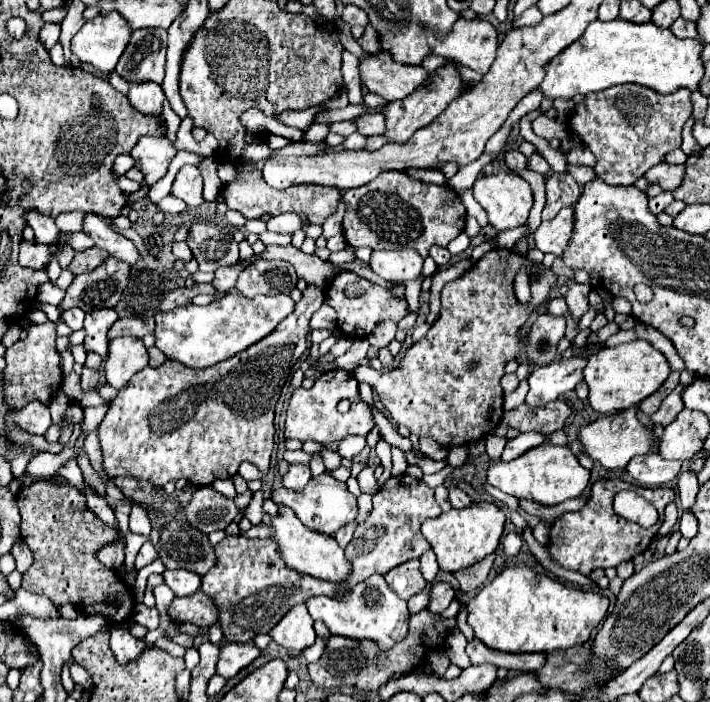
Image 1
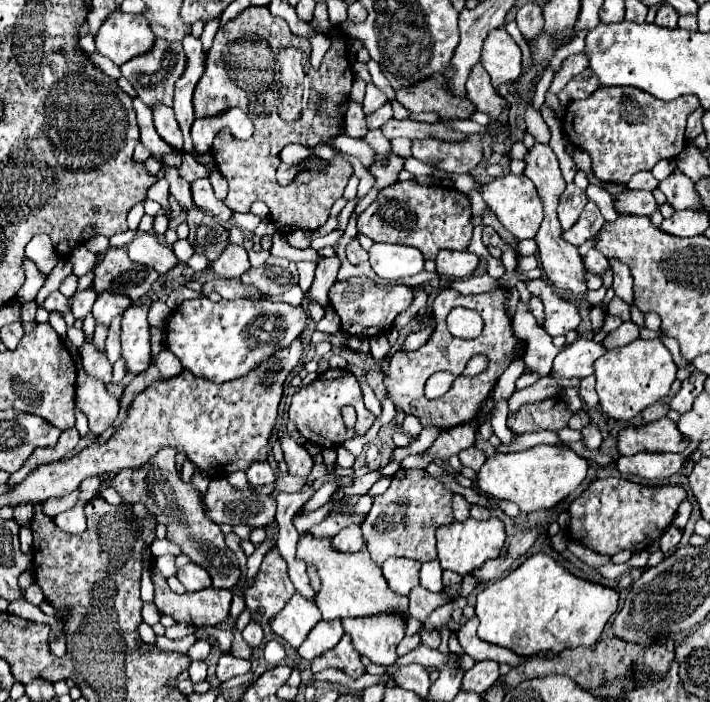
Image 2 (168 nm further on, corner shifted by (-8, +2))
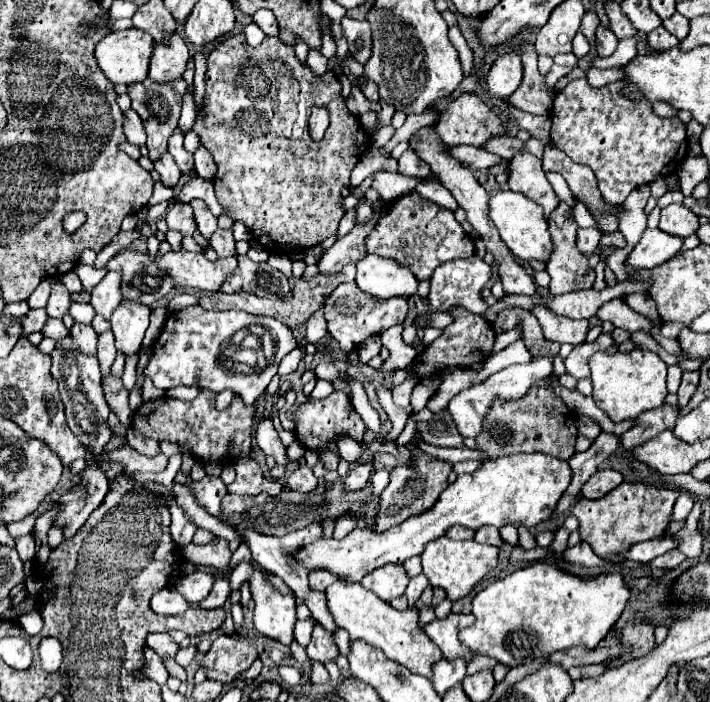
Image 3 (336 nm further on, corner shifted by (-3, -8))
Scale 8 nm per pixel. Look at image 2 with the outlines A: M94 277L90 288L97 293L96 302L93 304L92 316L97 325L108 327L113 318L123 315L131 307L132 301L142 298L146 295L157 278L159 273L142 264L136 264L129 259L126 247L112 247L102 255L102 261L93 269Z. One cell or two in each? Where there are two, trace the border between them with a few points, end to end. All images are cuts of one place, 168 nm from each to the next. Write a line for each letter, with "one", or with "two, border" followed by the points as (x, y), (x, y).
A: two, border (97, 295), (101, 292), (121, 293), (131, 301)

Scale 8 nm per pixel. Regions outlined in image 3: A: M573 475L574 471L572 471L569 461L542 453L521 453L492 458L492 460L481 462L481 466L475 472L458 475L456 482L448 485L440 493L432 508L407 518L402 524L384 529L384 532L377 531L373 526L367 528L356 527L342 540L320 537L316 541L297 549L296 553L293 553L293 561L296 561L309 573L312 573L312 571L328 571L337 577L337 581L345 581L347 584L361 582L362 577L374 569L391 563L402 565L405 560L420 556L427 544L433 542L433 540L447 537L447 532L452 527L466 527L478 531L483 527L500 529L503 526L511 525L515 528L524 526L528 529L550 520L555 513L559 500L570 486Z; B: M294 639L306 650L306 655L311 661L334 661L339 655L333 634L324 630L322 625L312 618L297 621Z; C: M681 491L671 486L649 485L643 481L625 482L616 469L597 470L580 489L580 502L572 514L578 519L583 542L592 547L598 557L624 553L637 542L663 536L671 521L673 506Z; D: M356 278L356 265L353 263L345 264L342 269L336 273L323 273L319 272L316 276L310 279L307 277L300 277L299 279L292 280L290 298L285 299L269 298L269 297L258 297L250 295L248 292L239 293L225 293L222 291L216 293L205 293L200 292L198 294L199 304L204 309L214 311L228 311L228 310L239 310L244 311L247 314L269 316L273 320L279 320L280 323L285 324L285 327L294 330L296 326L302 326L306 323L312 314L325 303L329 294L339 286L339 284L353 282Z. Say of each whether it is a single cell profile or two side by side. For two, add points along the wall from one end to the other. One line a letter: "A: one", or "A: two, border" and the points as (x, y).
A: one
B: two, border (315, 623), (312, 625), (310, 638), (305, 649)
C: two, border (623, 481), (598, 499), (581, 498)
D: one

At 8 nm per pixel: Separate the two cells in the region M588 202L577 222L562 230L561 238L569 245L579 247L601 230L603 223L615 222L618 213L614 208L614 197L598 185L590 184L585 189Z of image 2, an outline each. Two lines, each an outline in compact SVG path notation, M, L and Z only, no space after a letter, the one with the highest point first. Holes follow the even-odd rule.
M590 183L585 190L588 199L592 199L597 204L604 220L606 222L615 222L619 214L614 208L614 197L602 189L602 187Z
M588 199L577 222L574 222L569 229L562 230L561 238L569 245L579 247L595 236L605 222L597 204L592 199Z

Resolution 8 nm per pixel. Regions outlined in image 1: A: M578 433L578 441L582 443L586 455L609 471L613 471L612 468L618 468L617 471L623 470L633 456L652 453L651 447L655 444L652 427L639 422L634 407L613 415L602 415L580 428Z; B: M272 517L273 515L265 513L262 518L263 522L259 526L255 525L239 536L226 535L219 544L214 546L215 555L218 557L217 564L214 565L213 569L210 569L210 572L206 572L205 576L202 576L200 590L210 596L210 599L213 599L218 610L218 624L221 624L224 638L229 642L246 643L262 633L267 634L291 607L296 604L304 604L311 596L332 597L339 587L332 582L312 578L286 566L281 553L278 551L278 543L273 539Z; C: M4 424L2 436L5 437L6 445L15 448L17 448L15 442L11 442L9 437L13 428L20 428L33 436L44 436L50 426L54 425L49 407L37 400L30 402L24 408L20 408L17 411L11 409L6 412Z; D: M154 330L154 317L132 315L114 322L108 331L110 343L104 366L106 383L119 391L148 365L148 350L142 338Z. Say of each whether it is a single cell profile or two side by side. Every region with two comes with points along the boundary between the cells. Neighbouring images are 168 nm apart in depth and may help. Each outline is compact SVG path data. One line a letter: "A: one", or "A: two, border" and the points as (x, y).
A: one
B: two, border (242, 535), (249, 538), (272, 538)
C: one
D: two, border (141, 339), (127, 334), (114, 337), (110, 341)

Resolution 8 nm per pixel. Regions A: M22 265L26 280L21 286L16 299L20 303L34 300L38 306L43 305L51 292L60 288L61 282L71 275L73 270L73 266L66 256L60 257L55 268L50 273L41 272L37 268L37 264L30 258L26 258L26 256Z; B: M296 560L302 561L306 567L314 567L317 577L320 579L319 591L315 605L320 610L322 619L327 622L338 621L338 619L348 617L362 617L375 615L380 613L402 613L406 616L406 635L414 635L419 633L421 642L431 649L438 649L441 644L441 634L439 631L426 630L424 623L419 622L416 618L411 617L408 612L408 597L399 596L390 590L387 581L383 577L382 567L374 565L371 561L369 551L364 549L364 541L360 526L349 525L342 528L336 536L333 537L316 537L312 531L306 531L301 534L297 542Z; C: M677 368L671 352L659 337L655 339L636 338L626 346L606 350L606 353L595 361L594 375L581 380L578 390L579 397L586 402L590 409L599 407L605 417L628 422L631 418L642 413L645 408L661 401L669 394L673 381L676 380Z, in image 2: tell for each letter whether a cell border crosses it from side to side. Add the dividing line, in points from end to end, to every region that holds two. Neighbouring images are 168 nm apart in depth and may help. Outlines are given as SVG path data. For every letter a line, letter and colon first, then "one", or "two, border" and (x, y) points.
A: two, border (49, 273), (41, 287), (34, 300)
B: two, border (332, 537), (332, 544), (341, 551), (353, 552), (363, 549)
C: two, border (594, 375), (594, 387), (599, 406)

